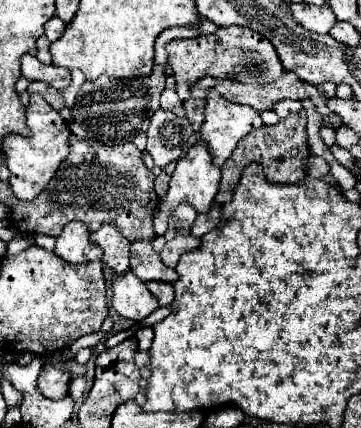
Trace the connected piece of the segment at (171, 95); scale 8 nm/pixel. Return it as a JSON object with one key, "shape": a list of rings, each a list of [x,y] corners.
{"shape":[[[169,66],[169,78],[167,78],[167,88],[161,94],[160,106],[161,108],[177,114],[177,116],[185,116],[185,110],[183,110],[183,101],[177,96],[176,84],[173,75],[173,71]]]}

